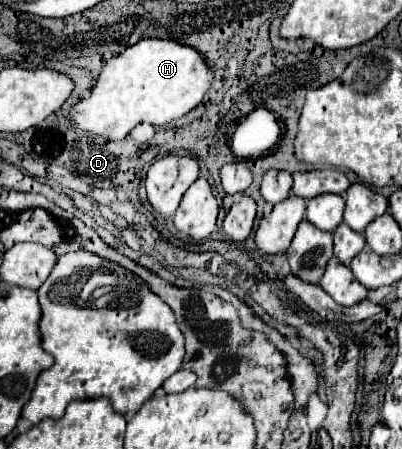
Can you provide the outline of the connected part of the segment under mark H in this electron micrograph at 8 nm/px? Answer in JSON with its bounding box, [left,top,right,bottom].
[71,39,213,141]

